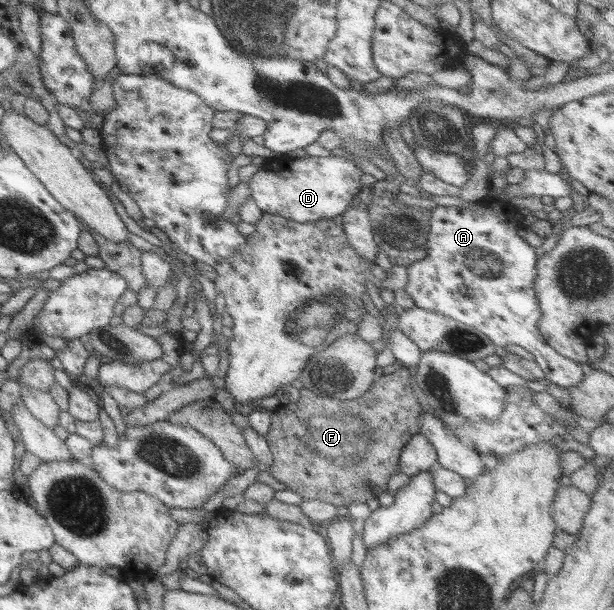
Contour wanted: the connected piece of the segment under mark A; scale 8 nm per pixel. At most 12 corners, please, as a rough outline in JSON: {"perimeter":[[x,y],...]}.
{"perimeter":[[508,201],[430,210],[404,293],[530,353],[583,368],[538,332],[536,252]]}

